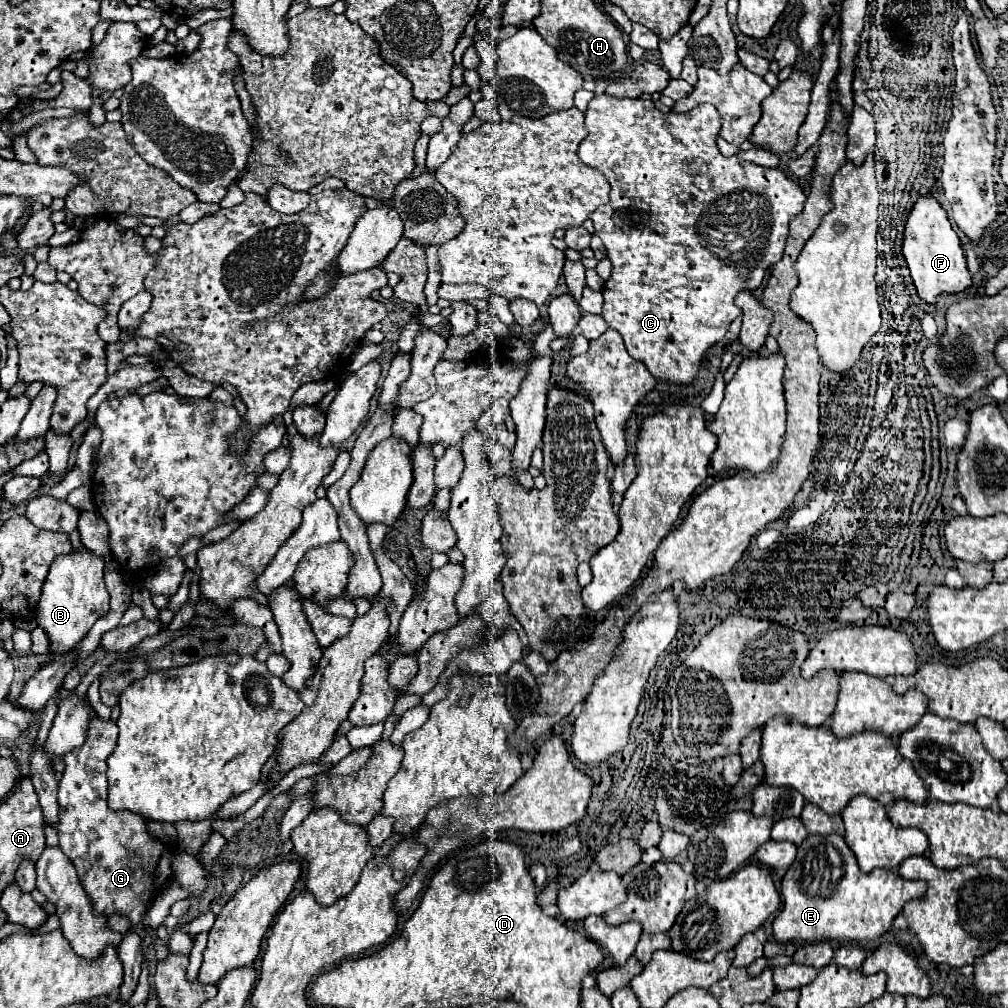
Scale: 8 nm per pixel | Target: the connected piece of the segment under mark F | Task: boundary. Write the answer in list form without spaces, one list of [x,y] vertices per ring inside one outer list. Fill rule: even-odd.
[[[919,197],[913,211],[909,213],[905,225],[905,241],[903,241],[903,255],[911,269],[913,283],[917,287],[917,295],[925,303],[935,303],[935,299],[943,293],[963,293],[971,287],[969,269],[965,263],[965,255],[961,249],[961,241],[953,231],[947,213],[943,207],[931,197]]]

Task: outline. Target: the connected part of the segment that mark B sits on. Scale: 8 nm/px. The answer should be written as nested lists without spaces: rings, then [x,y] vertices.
[[[85,547],[69,555],[59,555],[45,579],[43,593],[37,605],[37,625],[49,637],[49,653],[65,655],[75,649],[75,645],[89,633],[93,623],[107,615],[109,593],[103,581],[103,559],[89,553]]]

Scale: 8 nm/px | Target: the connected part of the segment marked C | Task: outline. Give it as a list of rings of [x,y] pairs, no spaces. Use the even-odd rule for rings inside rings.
[[[603,93],[603,95],[595,95],[591,99],[589,109],[585,113],[585,125],[589,129],[589,135],[579,145],[579,159],[583,163],[589,163],[591,167],[599,169],[611,185],[609,203],[605,207],[597,207],[597,211],[593,211],[593,215],[591,215],[595,233],[603,239],[603,243],[607,247],[607,257],[613,263],[613,273],[611,273],[609,281],[605,281],[605,287],[603,287],[605,303],[603,303],[601,317],[607,321],[607,325],[611,329],[621,333],[629,355],[633,359],[641,361],[655,379],[667,381],[673,385],[691,385],[699,373],[705,351],[711,345],[715,345],[717,341],[721,341],[725,337],[725,333],[729,331],[731,321],[741,315],[741,309],[733,303],[735,295],[741,291],[755,291],[757,287],[761,287],[767,269],[773,263],[777,263],[777,259],[781,259],[785,241],[789,235],[789,221],[793,219],[793,215],[801,213],[807,195],[803,195],[799,183],[793,181],[779,167],[777,169],[761,167],[751,161],[741,161],[737,155],[723,157],[717,147],[717,137],[721,131],[721,115],[711,103],[701,103],[687,113],[673,113],[673,111],[661,113],[653,101],[645,101],[639,97],[637,99],[613,97],[613,95]]]

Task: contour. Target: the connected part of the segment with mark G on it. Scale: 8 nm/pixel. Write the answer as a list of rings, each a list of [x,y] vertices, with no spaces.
[[[95,717],[91,721],[91,729],[83,747],[73,749],[65,755],[65,773],[59,781],[59,825],[55,827],[59,833],[61,851],[73,861],[79,881],[85,887],[87,895],[93,901],[97,913],[113,915],[121,913],[131,919],[133,925],[139,925],[141,917],[149,911],[153,899],[159,895],[163,885],[171,879],[171,847],[153,839],[147,833],[145,819],[131,811],[113,811],[107,805],[107,757],[113,753],[117,745],[117,725],[113,721],[101,721]]]

